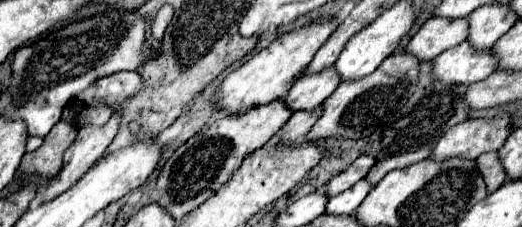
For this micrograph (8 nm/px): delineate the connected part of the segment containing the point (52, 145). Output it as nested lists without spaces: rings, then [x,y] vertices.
[[[59,121],[45,137],[45,143],[21,159],[21,173],[37,173],[39,177],[53,179],[53,175],[57,175],[57,171],[61,169],[61,155],[75,137],[77,129],[65,121]]]

